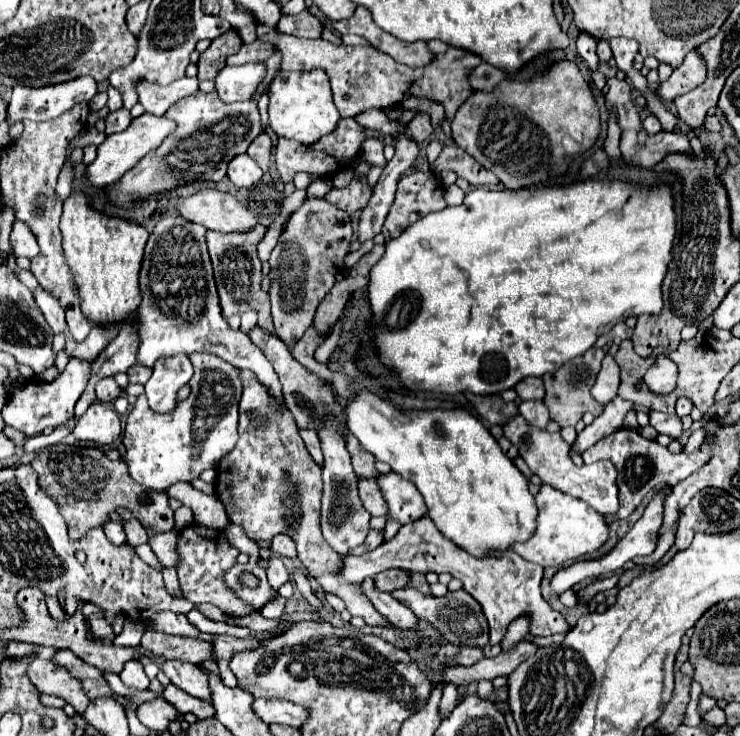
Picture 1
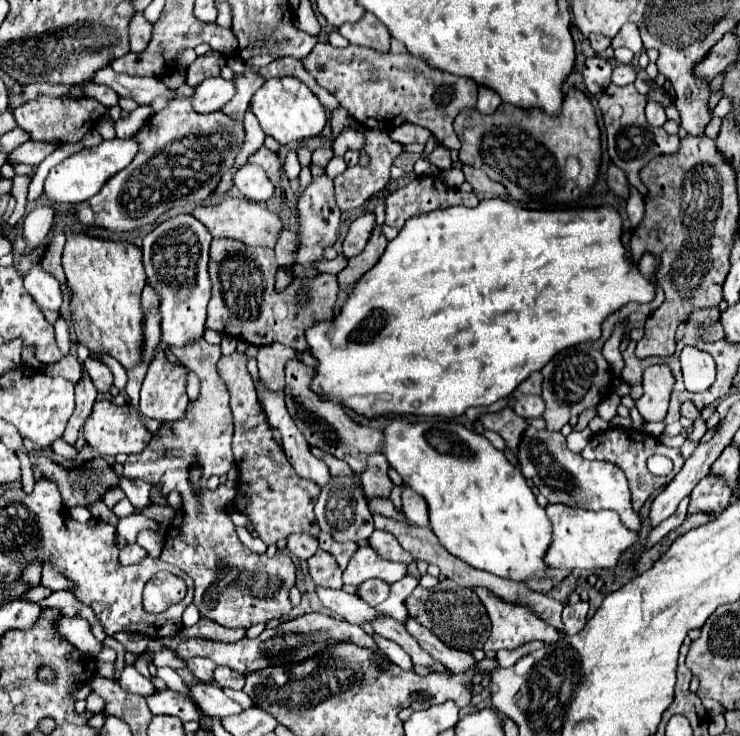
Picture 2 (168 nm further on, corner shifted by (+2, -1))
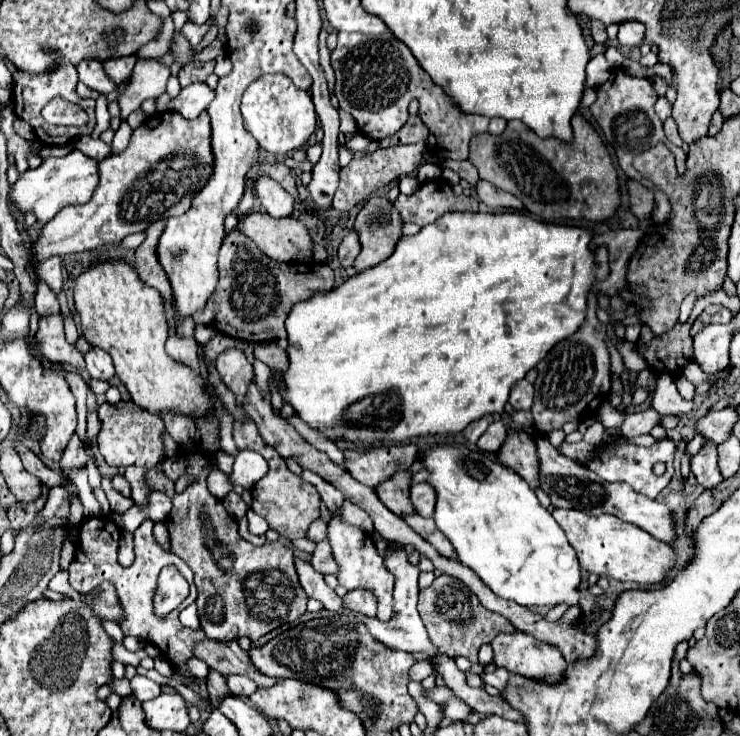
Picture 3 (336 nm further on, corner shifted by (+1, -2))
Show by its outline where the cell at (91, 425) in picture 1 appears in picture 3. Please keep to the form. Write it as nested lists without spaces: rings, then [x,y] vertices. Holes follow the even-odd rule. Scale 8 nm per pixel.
[[[121,400],[119,404],[107,404],[103,402],[97,410],[101,420],[101,430],[97,436],[97,446],[101,456],[109,466],[143,466],[153,468],[163,456],[163,442],[161,434],[165,430],[163,420],[157,414],[151,414],[143,408],[139,408],[131,400]]]

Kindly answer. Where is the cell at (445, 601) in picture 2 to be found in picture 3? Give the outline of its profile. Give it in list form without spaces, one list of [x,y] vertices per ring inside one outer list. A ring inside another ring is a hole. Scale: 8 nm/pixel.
[[[435,578],[435,582],[429,588],[419,592],[417,610],[421,614],[421,620],[429,632],[433,646],[437,646],[449,658],[465,656],[471,662],[477,662],[477,652],[479,652],[481,644],[489,644],[501,630],[507,630],[507,632],[515,630],[511,626],[511,622],[507,622],[503,616],[483,608],[479,604],[479,600],[475,598],[475,594],[471,590],[467,590],[467,586],[463,586],[463,584],[449,586],[447,596],[449,598],[437,598],[437,578]]]

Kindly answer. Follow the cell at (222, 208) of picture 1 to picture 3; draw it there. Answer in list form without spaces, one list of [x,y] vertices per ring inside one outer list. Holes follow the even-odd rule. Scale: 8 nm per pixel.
[[[249,212],[239,218],[235,230],[253,240],[263,254],[277,262],[311,260],[313,242],[307,228],[291,216],[271,218],[263,212]]]

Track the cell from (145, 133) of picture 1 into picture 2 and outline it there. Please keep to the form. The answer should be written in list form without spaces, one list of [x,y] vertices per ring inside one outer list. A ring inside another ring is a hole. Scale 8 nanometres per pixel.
[[[112,139],[112,141],[102,141],[98,147],[90,147],[90,149],[82,149],[80,153],[70,155],[68,159],[64,159],[60,165],[56,165],[54,169],[50,169],[46,181],[44,181],[44,195],[52,201],[52,203],[68,203],[68,205],[76,205],[82,203],[86,199],[90,199],[92,195],[96,195],[102,185],[118,171],[122,171],[136,155],[138,151],[138,143],[136,139]]]

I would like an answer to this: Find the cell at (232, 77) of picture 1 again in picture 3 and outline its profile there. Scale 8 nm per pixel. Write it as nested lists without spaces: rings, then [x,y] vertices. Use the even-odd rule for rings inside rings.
[[[195,82],[195,84],[183,88],[181,94],[171,100],[169,110],[177,110],[185,118],[193,120],[201,112],[207,110],[207,106],[213,102],[213,98],[215,98],[215,90],[211,90],[205,82]]]

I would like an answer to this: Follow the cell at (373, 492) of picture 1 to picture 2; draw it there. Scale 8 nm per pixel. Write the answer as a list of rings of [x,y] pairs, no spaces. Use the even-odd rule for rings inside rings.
[[[372,499],[370,501],[370,509],[374,513],[382,513],[384,517],[398,519],[398,521],[406,521],[406,515],[402,511],[398,511],[390,499]]]

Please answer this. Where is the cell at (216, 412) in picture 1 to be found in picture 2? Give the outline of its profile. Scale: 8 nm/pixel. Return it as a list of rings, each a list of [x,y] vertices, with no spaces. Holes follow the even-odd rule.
[[[198,339],[190,345],[170,349],[178,361],[194,371],[202,383],[200,397],[188,405],[184,419],[164,423],[148,447],[140,455],[130,455],[124,465],[124,475],[132,479],[140,479],[153,486],[162,487],[162,493],[168,495],[170,489],[180,491],[182,507],[176,511],[176,517],[170,521],[166,529],[166,547],[160,555],[162,561],[168,561],[180,569],[184,569],[194,579],[194,605],[198,607],[200,615],[230,629],[248,629],[256,623],[270,623],[272,619],[286,617],[292,611],[290,603],[290,589],[296,585],[296,567],[292,559],[284,553],[276,553],[274,557],[256,555],[248,547],[244,547],[236,535],[236,527],[230,519],[230,513],[224,513],[224,495],[212,495],[208,491],[206,481],[212,475],[226,475],[232,465],[232,413],[230,413],[230,393],[216,371],[216,363],[220,359],[220,345],[210,345],[204,339]]]

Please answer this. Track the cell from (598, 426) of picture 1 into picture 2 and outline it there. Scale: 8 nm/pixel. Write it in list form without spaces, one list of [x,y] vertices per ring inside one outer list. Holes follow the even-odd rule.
[[[608,393],[608,397],[604,397],[598,407],[596,407],[596,415],[602,417],[604,421],[612,421],[612,417],[616,415],[616,407],[620,405],[620,395],[618,393]]]

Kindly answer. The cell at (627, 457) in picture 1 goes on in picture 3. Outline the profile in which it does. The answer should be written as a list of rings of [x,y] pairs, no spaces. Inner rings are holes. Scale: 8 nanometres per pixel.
[[[663,438],[649,448],[629,444],[629,442],[623,442],[623,444],[617,444],[617,446],[603,444],[603,446],[597,448],[593,460],[587,466],[597,476],[601,476],[605,482],[627,482],[635,492],[639,492],[643,496],[649,496],[649,498],[655,498],[673,478],[673,470],[675,470],[673,468],[673,456],[675,456],[675,442],[671,438]],[[655,462],[665,462],[667,464],[667,472],[661,478],[655,476],[653,470],[651,470]]]

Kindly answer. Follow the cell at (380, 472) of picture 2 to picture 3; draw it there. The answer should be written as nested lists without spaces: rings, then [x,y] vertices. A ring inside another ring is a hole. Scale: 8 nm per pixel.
[[[397,472],[393,474],[389,480],[381,482],[375,492],[379,496],[379,500],[395,514],[403,516],[403,514],[411,514],[415,512],[409,504],[409,498],[407,498],[407,490],[409,490],[409,472]]]

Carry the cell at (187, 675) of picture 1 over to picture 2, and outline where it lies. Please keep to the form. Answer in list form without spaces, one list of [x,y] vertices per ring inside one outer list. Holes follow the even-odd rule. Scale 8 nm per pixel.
[[[198,683],[198,685],[192,685],[190,689],[192,689],[194,699],[198,701],[198,705],[202,707],[206,715],[228,717],[228,715],[238,715],[244,711],[236,701],[228,699],[222,693],[222,689],[214,683]]]

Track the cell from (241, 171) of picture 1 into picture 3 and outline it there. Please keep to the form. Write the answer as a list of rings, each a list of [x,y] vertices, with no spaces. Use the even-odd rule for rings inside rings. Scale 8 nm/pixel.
[[[259,176],[253,182],[253,192],[255,192],[255,198],[261,202],[263,210],[267,214],[271,214],[273,218],[291,216],[291,212],[293,212],[293,196],[287,194],[283,190],[283,186],[279,186],[279,182],[275,182],[273,178]]]

